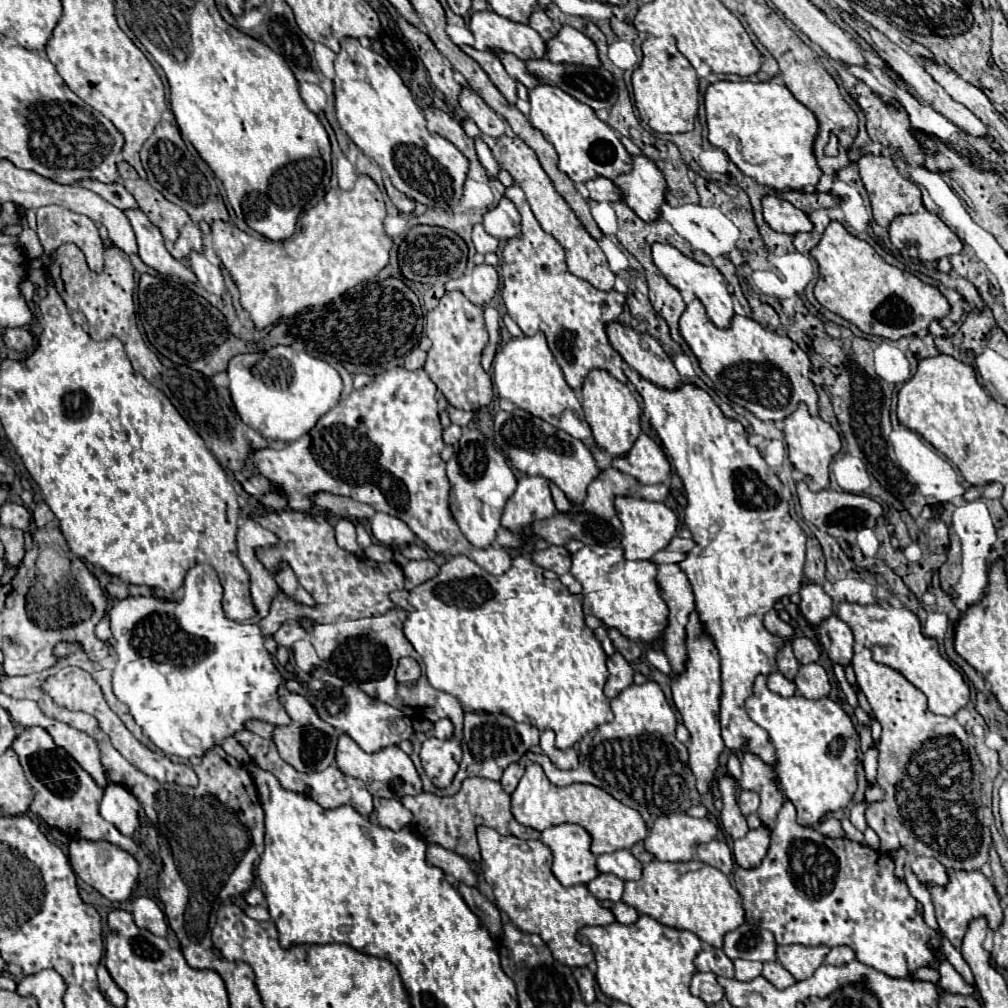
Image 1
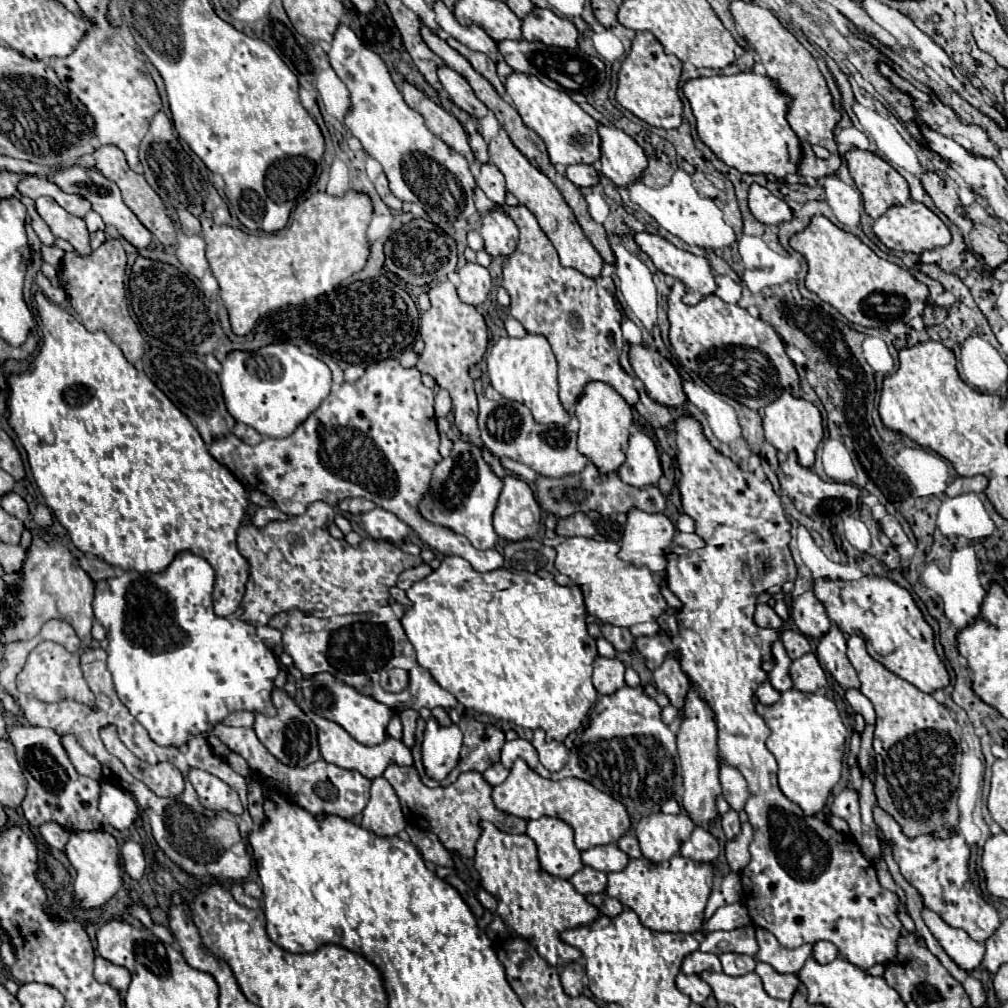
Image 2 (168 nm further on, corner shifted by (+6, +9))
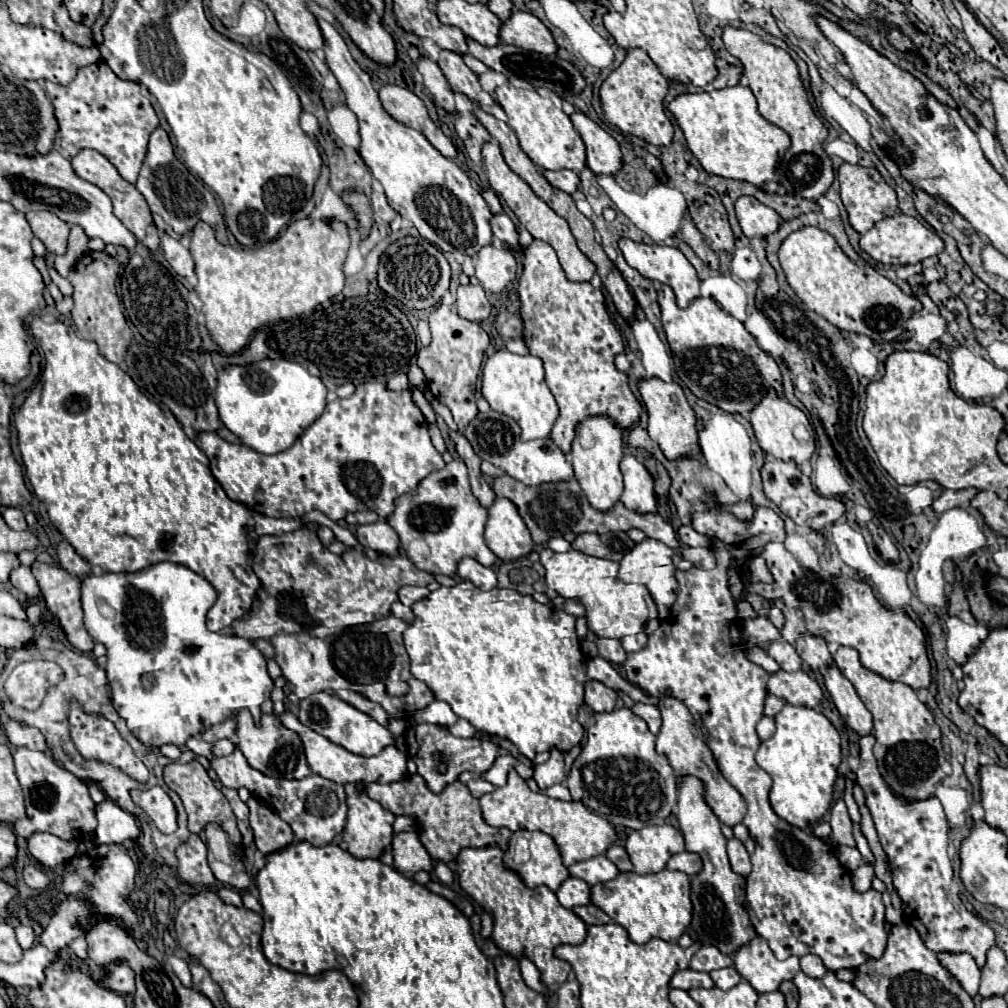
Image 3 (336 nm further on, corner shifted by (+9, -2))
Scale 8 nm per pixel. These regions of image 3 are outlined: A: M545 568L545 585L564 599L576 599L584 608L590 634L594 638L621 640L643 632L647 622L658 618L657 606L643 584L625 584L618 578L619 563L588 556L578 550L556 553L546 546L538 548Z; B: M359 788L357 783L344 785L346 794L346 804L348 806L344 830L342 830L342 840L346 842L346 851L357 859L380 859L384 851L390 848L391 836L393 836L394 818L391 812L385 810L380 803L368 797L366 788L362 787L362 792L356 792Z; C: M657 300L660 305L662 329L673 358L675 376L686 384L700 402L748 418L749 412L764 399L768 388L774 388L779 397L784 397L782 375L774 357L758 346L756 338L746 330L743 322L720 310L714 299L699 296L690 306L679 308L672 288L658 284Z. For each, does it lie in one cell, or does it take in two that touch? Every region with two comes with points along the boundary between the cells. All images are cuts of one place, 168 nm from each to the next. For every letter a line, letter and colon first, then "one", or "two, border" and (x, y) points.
A: one
B: one
C: one

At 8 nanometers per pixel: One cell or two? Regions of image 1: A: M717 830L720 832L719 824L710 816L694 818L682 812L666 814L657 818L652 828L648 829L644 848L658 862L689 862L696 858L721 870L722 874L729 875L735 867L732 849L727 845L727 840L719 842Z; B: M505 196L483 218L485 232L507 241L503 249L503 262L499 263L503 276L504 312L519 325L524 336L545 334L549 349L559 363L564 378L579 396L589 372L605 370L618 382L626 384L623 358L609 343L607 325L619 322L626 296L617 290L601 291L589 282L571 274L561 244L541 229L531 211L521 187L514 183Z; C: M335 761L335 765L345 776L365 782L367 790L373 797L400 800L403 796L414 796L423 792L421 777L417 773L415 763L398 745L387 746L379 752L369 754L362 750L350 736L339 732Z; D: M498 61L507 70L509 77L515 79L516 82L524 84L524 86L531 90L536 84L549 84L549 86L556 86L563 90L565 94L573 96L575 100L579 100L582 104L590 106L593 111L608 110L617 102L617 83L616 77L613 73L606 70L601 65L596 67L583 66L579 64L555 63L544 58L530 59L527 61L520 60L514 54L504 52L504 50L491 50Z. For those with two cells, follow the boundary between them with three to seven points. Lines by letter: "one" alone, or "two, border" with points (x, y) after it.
A: two, border (718, 837), (701, 843), (693, 851), (695, 857)
B: two, border (504, 197), (512, 203), (520, 216), (521, 234), (507, 241)
C: one
D: two, border (525, 61), (525, 67), (540, 82)

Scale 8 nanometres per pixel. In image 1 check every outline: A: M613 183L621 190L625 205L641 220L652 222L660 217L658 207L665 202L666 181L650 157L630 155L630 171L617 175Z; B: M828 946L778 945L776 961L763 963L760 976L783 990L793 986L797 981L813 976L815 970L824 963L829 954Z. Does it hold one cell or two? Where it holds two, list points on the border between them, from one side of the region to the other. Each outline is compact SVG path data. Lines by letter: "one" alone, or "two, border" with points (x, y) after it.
A: one
B: two, border (775, 961), (778, 961), (797, 980)

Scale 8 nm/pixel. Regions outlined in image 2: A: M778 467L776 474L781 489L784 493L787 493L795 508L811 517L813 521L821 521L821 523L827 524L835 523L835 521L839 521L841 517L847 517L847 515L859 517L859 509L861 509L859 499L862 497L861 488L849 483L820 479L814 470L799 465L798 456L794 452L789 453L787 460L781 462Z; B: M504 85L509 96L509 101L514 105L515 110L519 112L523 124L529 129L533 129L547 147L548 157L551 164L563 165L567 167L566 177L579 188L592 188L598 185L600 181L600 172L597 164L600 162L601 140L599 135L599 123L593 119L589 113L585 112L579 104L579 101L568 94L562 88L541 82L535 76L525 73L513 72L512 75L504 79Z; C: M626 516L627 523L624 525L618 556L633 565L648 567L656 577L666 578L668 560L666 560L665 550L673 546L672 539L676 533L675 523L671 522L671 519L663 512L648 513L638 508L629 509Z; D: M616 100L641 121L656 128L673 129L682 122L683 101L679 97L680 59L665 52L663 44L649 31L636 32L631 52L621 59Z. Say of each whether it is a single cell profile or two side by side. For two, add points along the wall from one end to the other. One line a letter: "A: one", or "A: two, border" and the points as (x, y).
A: one
B: two, border (596, 165), (576, 163), (566, 166)
C: one
D: one

